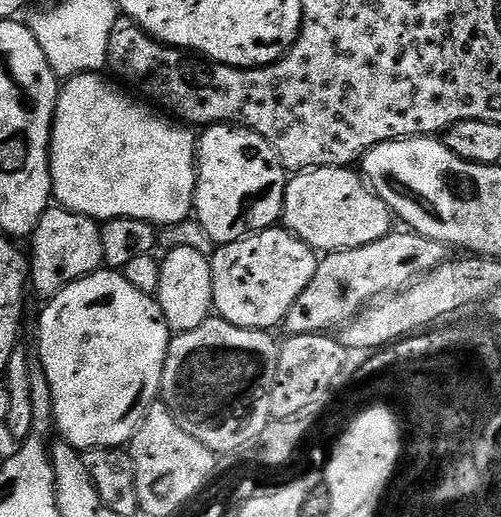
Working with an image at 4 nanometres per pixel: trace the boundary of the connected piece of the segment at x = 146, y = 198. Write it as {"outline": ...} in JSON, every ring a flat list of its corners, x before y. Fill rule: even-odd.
{"outline":[[79,74,61,85,48,156,53,199,64,209,95,218,101,224,115,218,129,218,163,228,188,220,196,204,197,135,187,125,173,124,155,109,139,106,127,89,119,90,115,81,107,82,100,77,104,76]]}

